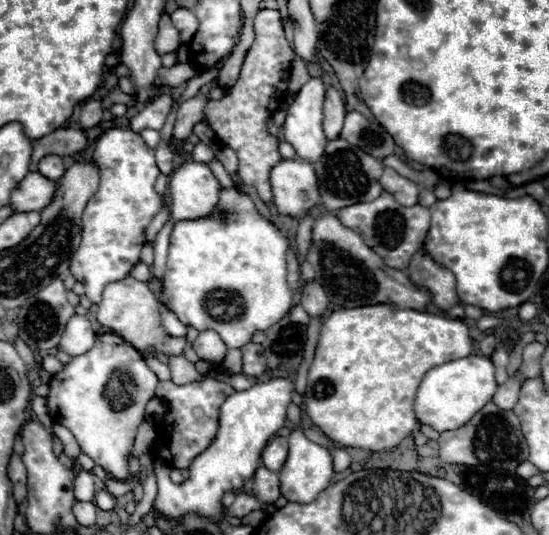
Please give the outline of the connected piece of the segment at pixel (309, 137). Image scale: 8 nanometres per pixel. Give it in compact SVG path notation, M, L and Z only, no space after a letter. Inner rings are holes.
M311 78L289 106L281 132L283 140L295 148L297 156L311 164L323 156L323 148L329 142L321 128L325 90L321 78Z

